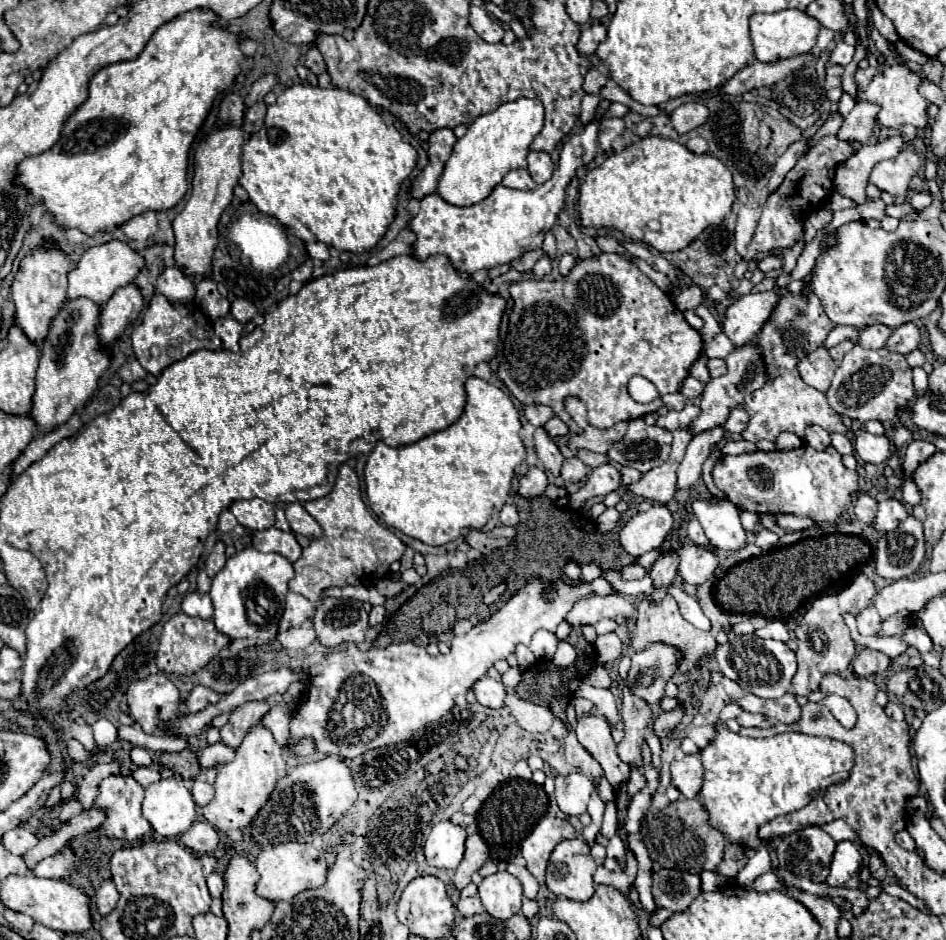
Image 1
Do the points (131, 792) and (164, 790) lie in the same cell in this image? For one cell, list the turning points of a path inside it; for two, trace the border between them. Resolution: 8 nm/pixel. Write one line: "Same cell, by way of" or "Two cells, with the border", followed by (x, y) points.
Two cells, with the border (144, 788), (142, 814), (145, 816), (145, 819), (149, 821), (151, 827), (154, 829), (154, 835)

